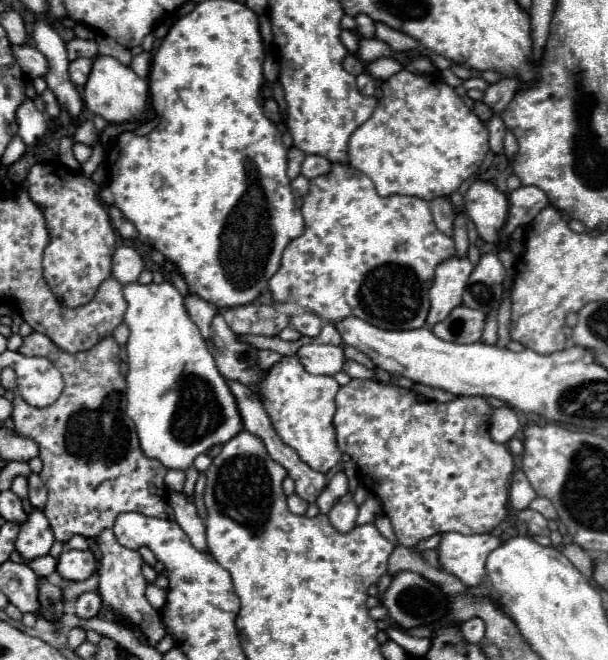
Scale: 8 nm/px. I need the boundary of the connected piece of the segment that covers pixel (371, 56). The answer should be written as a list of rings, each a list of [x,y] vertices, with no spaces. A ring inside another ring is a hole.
[[[377,37],[373,39],[361,39],[359,41],[359,51],[357,51],[357,57],[363,61],[363,63],[371,63],[371,61],[377,61],[381,57],[391,57],[391,47],[385,43],[385,41],[379,41]]]

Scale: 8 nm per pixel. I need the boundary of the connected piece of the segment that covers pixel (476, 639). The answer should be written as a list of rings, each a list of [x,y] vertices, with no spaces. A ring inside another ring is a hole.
[[[469,619],[461,625],[461,635],[467,643],[481,643],[485,637],[485,625],[481,623],[481,619]]]

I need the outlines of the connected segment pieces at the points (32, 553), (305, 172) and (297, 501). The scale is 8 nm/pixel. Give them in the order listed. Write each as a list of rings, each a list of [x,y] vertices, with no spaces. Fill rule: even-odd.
[[[33,509],[33,513],[21,525],[21,533],[15,541],[15,549],[23,561],[33,561],[37,557],[47,555],[53,541],[55,539],[47,517],[43,515],[43,511]]]
[[[307,155],[301,165],[301,175],[307,179],[315,179],[321,175],[327,175],[331,171],[331,163],[325,157],[319,155]]]
[[[291,495],[291,497],[287,499],[287,503],[289,503],[289,509],[291,509],[293,513],[297,513],[297,515],[303,515],[303,513],[307,511],[307,507],[309,507],[309,503],[307,503],[305,499],[301,499],[299,495]]]

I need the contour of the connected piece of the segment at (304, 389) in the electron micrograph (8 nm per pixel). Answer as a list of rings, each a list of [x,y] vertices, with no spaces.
[[[297,355],[281,357],[281,361],[267,371],[265,379],[257,383],[257,395],[261,397],[261,403],[281,441],[295,449],[301,461],[305,461],[313,471],[321,473],[333,469],[342,456],[333,427],[337,391],[339,383],[333,377],[307,373]]]

